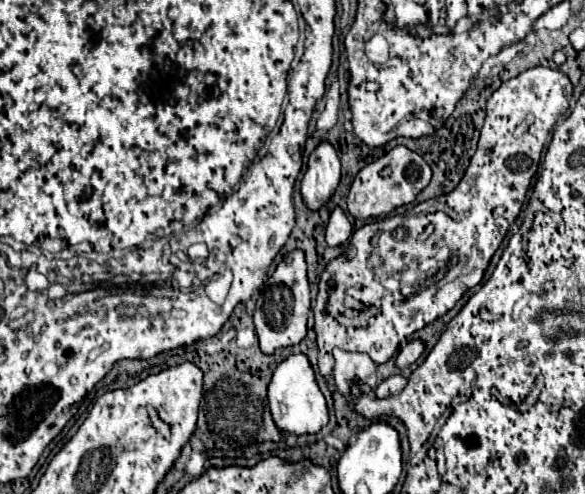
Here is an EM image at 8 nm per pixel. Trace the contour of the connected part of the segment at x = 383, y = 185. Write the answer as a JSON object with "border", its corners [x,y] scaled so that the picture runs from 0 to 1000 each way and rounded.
{"border":[[[679,294],[610,350],[610,358],[600,370],[600,387],[593,395],[597,431],[607,443],[634,443],[662,435],[672,423],[709,407],[720,383],[733,374],[733,366],[737,366],[737,338],[730,334],[730,326],[716,310],[696,302],[692,294]]]}

